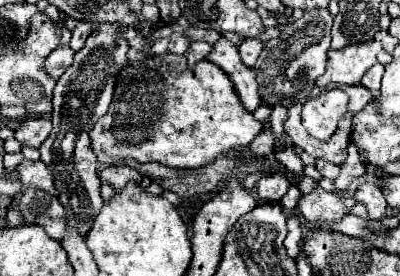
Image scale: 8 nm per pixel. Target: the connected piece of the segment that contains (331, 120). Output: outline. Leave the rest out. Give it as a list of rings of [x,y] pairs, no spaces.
[[[326,89],[318,97],[308,99],[302,107],[302,125],[310,135],[328,139],[342,115],[346,115],[346,93],[340,89]]]

